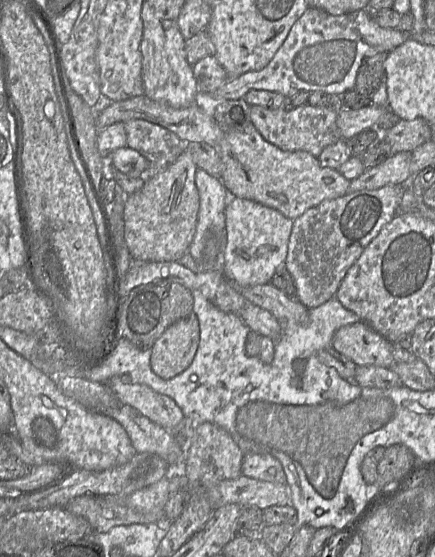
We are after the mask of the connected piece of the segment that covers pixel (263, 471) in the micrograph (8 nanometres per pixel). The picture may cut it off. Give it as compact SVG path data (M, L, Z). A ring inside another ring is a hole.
M245 454L242 463L242 474L258 480L287 484L282 463L270 454Z

